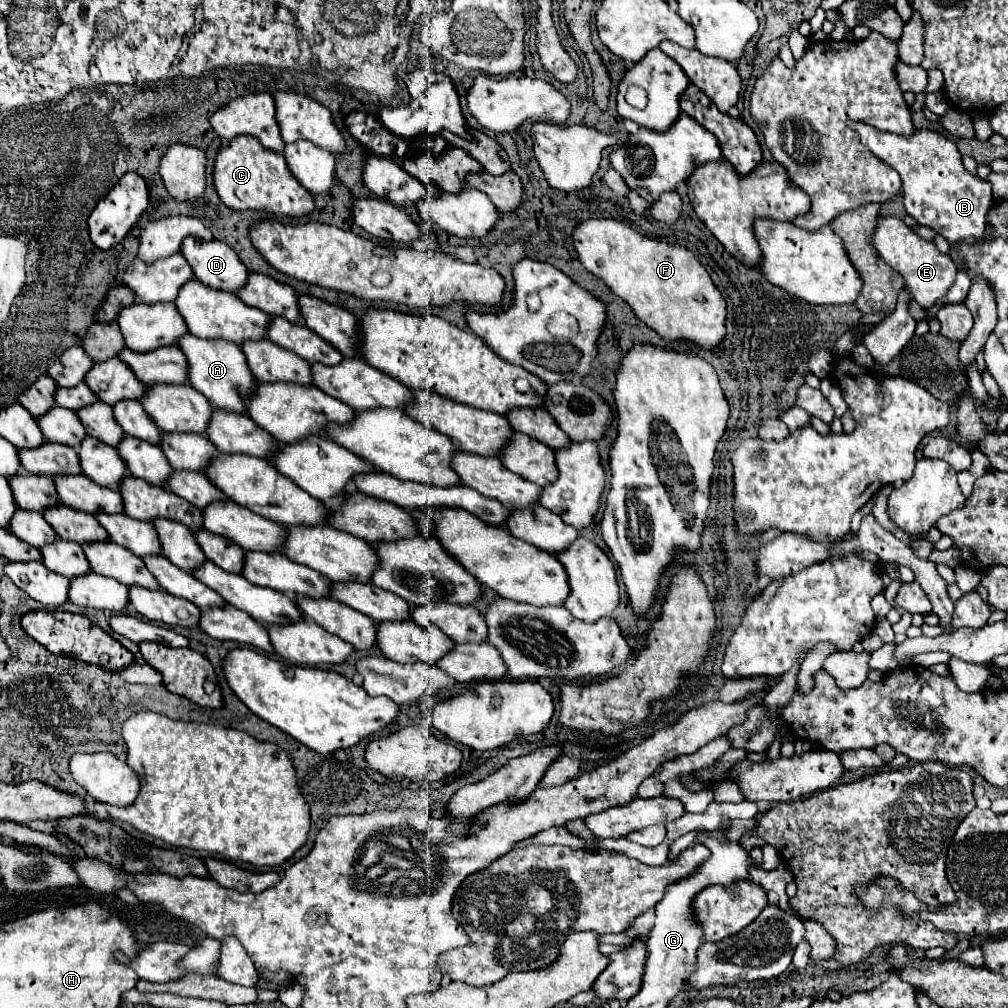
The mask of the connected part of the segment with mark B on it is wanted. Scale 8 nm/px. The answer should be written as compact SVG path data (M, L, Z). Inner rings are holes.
M849 122L849 126L859 134L861 144L867 146L875 156L895 168L903 180L903 204L909 216L913 216L921 226L931 226L937 234L945 236L951 244L967 236L981 236L987 224L987 212L993 202L991 184L979 176L969 174L963 168L961 154L955 142L947 140L935 130L915 130L909 136L881 132L863 122Z

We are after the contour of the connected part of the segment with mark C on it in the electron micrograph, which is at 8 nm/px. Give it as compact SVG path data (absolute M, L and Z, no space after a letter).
M235 138L235 142L221 148L217 154L213 178L219 198L231 210L263 210L291 218L307 216L313 210L313 196L307 194L307 190L299 186L295 176L287 170L283 154L275 154L273 150L263 148L259 142L255 142L255 138Z

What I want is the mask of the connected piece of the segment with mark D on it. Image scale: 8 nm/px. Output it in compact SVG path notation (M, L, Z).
M189 236L183 240L181 254L193 268L195 278L209 288L237 294L247 284L247 266L225 242L203 242L201 238Z

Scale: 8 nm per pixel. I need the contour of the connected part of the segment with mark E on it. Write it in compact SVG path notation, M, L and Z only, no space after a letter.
M893 216L881 218L871 240L877 254L905 278L905 286L911 290L915 302L921 304L925 310L929 310L937 300L941 300L953 286L957 276L957 266L953 258L941 254L933 242L915 234L903 220Z

